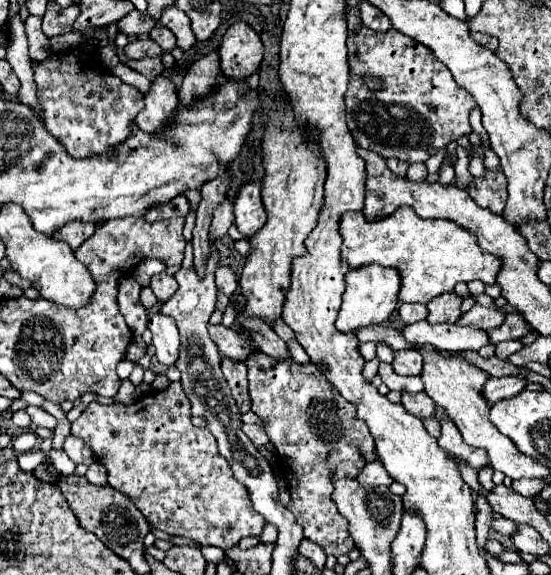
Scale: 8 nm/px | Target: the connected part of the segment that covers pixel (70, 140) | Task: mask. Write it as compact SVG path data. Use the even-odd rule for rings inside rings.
M74 48L50 54L48 60L34 64L38 84L38 102L44 108L44 126L58 138L72 158L90 158L96 154L114 156L114 148L128 138L130 126L144 106L144 96L134 86L108 74L96 62L90 48Z

